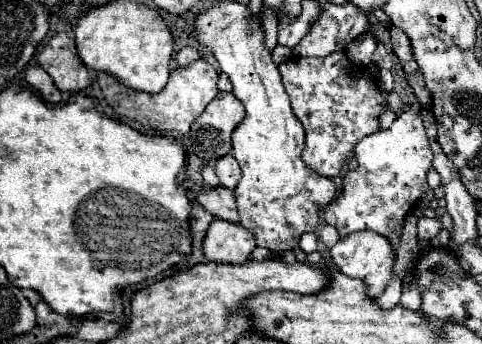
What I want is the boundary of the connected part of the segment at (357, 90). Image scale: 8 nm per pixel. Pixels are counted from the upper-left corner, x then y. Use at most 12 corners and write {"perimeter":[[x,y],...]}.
{"perimeter":[[345,52],[279,64],[303,162],[339,176],[403,100]]}

